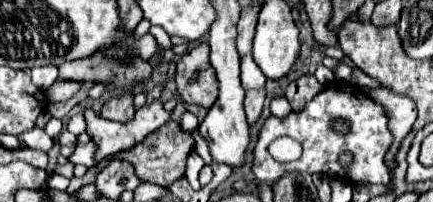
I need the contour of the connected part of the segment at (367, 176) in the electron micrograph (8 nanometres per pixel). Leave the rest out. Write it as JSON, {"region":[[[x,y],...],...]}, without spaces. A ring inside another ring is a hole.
{"region":[[[334,82],[330,84],[324,92],[320,92],[312,102],[306,104],[306,108],[302,112],[292,112],[286,118],[276,118],[270,116],[264,124],[264,128],[260,130],[260,138],[258,144],[254,148],[254,174],[258,180],[264,182],[274,182],[274,178],[278,180],[284,172],[320,172],[326,176],[334,176],[334,178],[346,178],[350,182],[370,182],[370,184],[388,184],[390,174],[386,172],[386,164],[384,164],[384,154],[388,152],[392,144],[392,132],[388,130],[388,116],[386,110],[376,104],[372,98],[368,98],[356,84],[350,82]],[[334,118],[346,118],[350,120],[352,128],[350,134],[346,136],[338,136],[336,132],[332,132],[330,122]],[[280,136],[290,136],[294,140],[298,140],[302,144],[302,156],[296,162],[276,162],[270,152],[268,146],[272,140],[280,138]],[[350,152],[354,156],[350,166],[340,166],[338,158],[340,154]]]}

